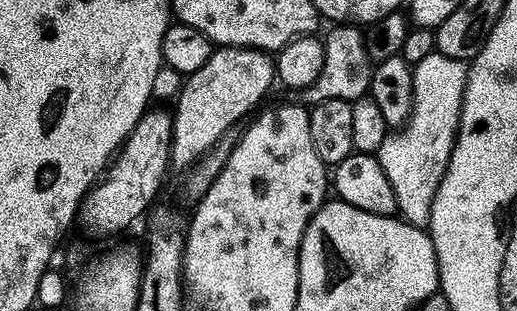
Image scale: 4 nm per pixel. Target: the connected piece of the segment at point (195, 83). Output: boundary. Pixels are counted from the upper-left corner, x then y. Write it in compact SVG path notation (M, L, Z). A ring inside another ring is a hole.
M216 47L206 65L183 80L180 94L174 100L171 166L188 169L195 165L216 144L218 137L226 133L226 129L235 126L240 121L238 119L267 97L272 83L276 82L276 65L269 52L259 51L257 47Z

